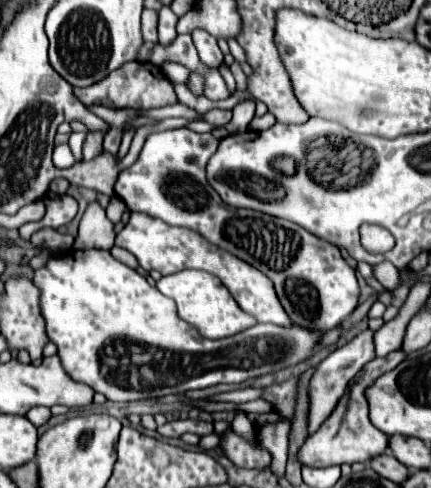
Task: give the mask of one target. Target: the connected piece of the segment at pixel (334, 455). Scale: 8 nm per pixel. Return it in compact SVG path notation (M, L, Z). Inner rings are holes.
M402 350L390 352L386 358L374 358L372 362L368 362L362 372L356 374L354 384L350 388L350 404L348 404L348 412L342 420L342 424L338 428L334 428L332 418L326 420L320 430L316 434L312 434L310 438L306 438L306 442L300 448L300 462L312 468L322 468L322 466L334 466L334 464L354 464L354 462L370 462L372 458L386 454L388 446L390 446L390 438L380 432L368 418L368 400L366 400L366 390L372 386L372 382L376 382L378 376L394 370L394 366L398 366L404 360L406 354L402 354Z

